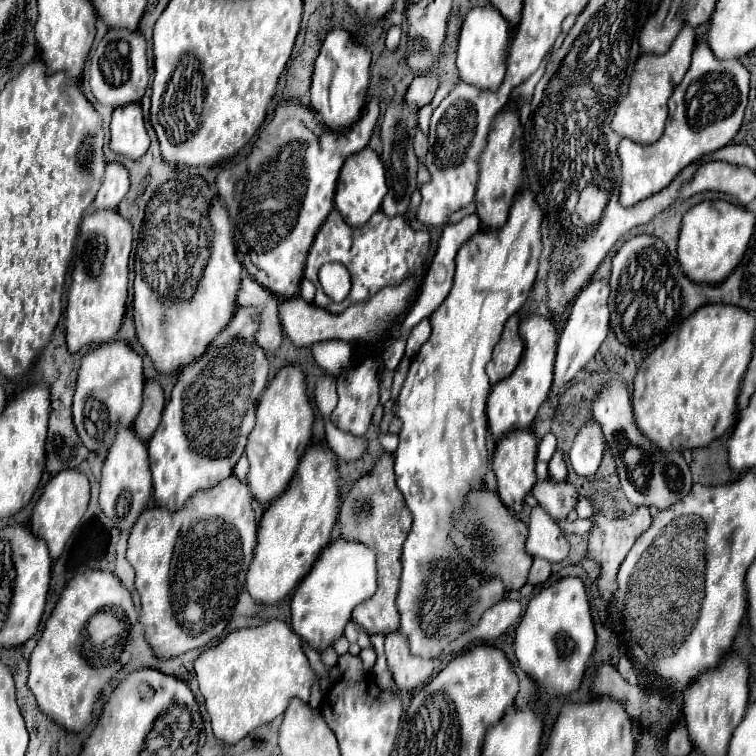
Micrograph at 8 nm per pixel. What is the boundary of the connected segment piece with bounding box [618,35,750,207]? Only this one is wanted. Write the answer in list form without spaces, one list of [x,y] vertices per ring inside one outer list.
[[[706,35],[698,39],[692,53],[692,65],[674,89],[670,97],[670,115],[664,135],[652,145],[640,145],[630,139],[622,139],[618,147],[618,157],[622,161],[622,183],[620,183],[620,203],[634,205],[672,183],[672,179],[690,163],[698,161],[702,155],[722,149],[732,141],[732,137],[742,127],[744,111],[748,105],[750,73],[736,61],[720,61],[708,47]]]

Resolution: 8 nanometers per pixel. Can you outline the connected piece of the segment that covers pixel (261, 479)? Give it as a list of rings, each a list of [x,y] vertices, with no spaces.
[[[298,365],[282,367],[262,393],[256,411],[256,425],[248,435],[246,455],[250,457],[250,471],[246,479],[254,499],[268,505],[286,491],[306,447],[312,441],[312,425],[314,411],[306,395],[302,369]]]

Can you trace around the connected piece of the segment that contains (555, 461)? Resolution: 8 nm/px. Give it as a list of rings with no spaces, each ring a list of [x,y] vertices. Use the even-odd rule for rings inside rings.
[[[558,449],[550,459],[550,477],[554,477],[556,481],[562,481],[562,479],[566,479],[566,473],[568,473],[568,469],[566,469],[566,461],[564,461],[564,451]]]

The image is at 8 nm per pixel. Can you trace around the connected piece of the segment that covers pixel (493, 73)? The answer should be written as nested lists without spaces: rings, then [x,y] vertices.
[[[474,7],[462,25],[460,41],[458,41],[458,71],[460,79],[468,85],[476,85],[480,89],[498,89],[506,75],[506,59],[508,45],[512,39],[510,23],[502,17],[502,13],[494,7]]]

